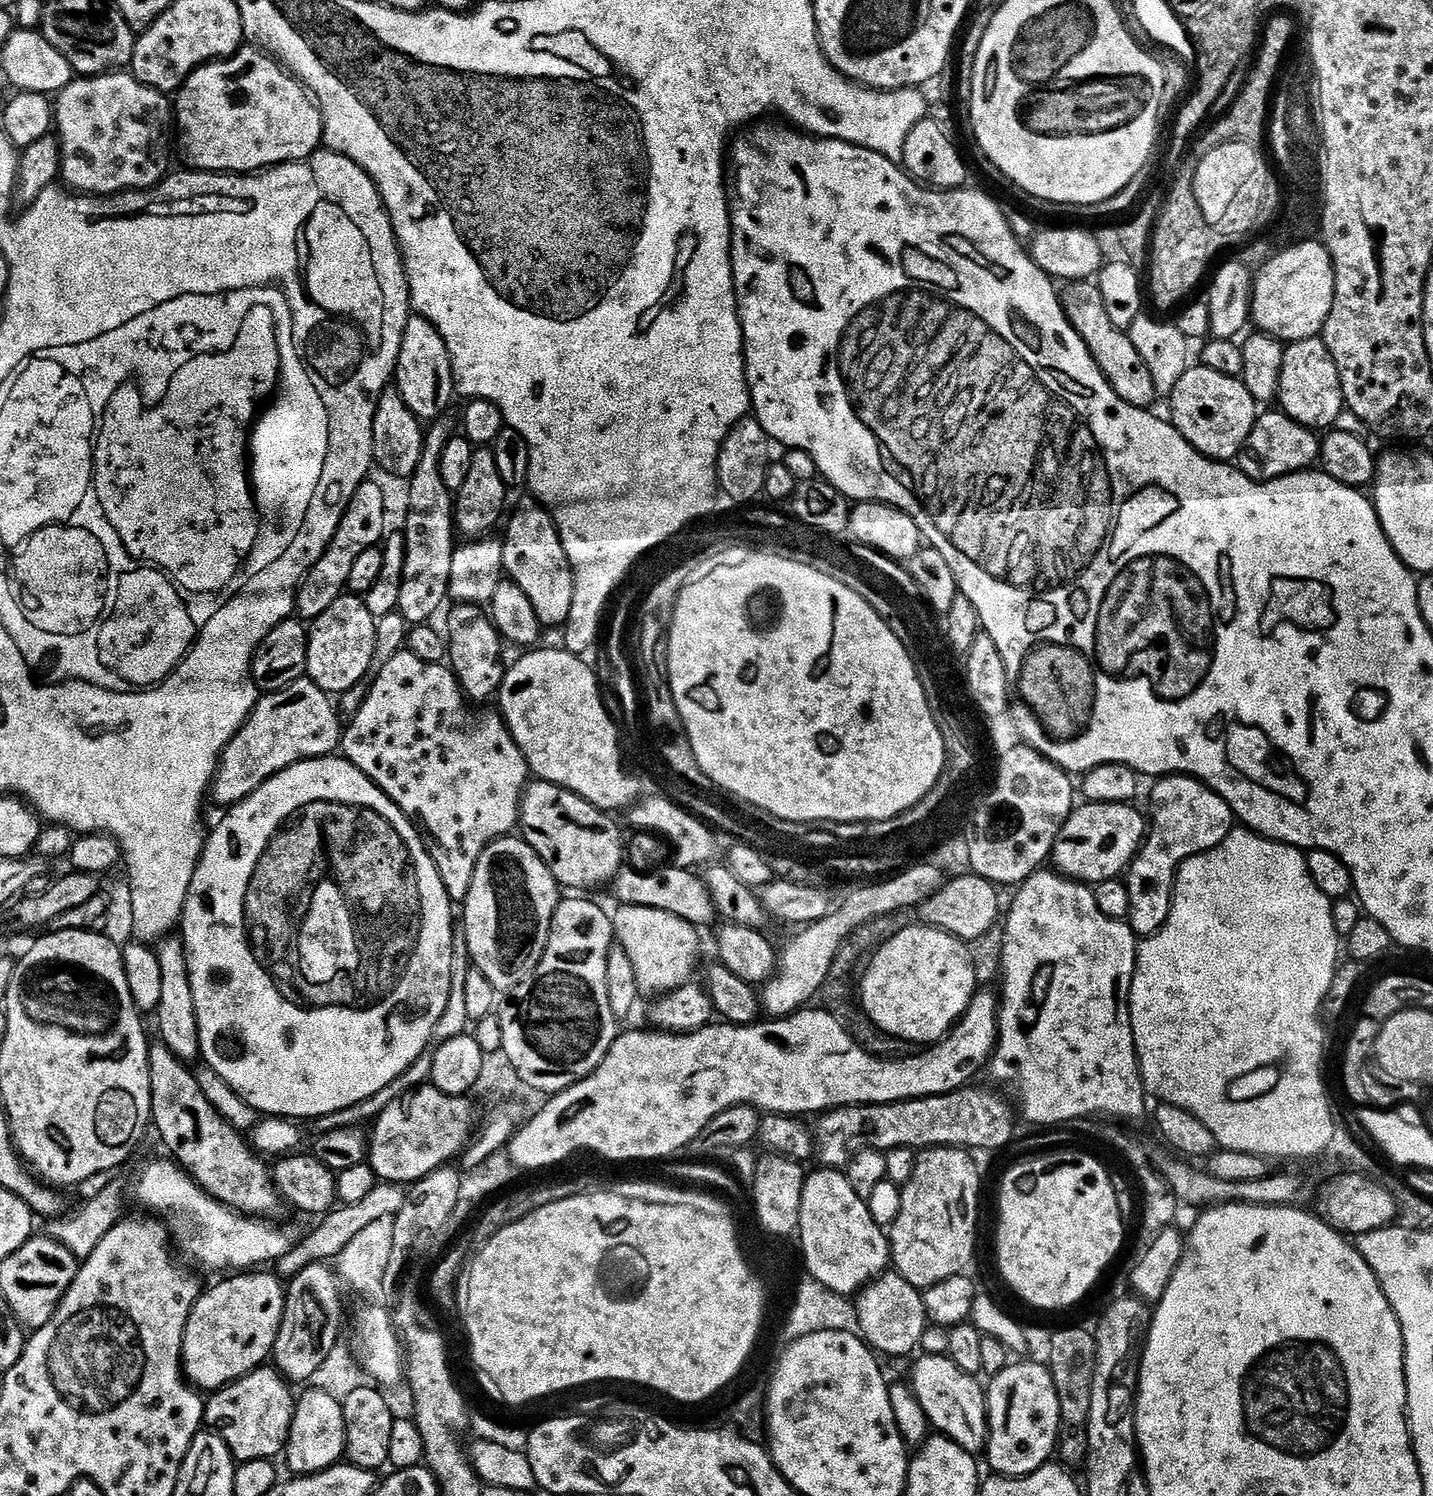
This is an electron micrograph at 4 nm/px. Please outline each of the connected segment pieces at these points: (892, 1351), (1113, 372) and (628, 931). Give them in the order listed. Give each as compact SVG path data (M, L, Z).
M895 1270L885 1271L884 1275L861 1288L854 1305L860 1323L859 1335L869 1348L888 1356L908 1356L916 1347L921 1347L930 1325L921 1289L910 1286L910 1282Z
M1072 282L1065 288L1068 289L1063 289L1062 292L1064 313L1068 315L1068 320L1074 326L1074 330L1086 342L1093 361L1100 367L1101 377L1108 381L1108 386L1114 390L1114 394L1118 394L1118 398L1122 398L1130 406L1151 409L1152 403L1157 403L1158 400L1154 378L1150 378L1150 370L1146 370L1146 362L1142 362L1142 354L1138 354L1138 350L1134 350L1134 342L1128 337L1127 331L1117 328L1113 322L1110 322L1097 285L1092 282Z
M625 904L611 913L615 943L626 950L626 958L634 966L634 978L641 993L673 992L693 979L696 955L700 952L701 933L690 922L670 914L666 910L654 910L646 906Z

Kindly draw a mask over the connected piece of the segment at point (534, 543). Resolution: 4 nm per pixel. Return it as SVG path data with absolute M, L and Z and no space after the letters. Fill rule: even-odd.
M529 502L525 508L520 508L513 514L508 528L512 532L517 532L524 540L516 541L516 536L512 532L503 533L505 573L507 573L515 584L522 586L522 590L525 594L532 597L532 603L537 606L543 605L544 596L552 596L548 600L548 604L552 608L543 609L543 623L545 625L563 625L566 620L565 601L570 596L570 580L565 575L566 568L562 563L561 557L557 555L561 551L561 546L560 533L556 530L556 523L553 522L551 516L543 508ZM519 552L525 552L528 556L540 556L540 560L516 560L516 555ZM555 552L557 557L552 556ZM563 572L565 577L560 576ZM560 600L564 601L562 602Z

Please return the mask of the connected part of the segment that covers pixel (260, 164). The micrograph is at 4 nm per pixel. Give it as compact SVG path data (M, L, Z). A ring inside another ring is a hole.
M255 46L241 47L240 51L235 52L232 56L225 56L223 60L211 60L190 74L190 78L174 96L174 128L175 131L180 131L180 152L184 155L185 162L188 163L185 165L197 172L213 174L260 174L265 170L275 169L278 164L303 162L309 156L316 155L321 147L324 132L320 109L316 107L316 102L312 99L308 89L295 76L285 71L279 60Z

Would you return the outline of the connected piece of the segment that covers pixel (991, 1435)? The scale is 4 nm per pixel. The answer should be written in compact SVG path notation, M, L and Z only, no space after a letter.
M1012 1362L987 1381L988 1446L986 1457L988 1456L989 1466L993 1468L991 1471L997 1476L1009 1478L1029 1476L1031 1472L1049 1463L1057 1455L1061 1440L1058 1393L1049 1369L1043 1363L1041 1364L1016 1364L1016 1362Z

